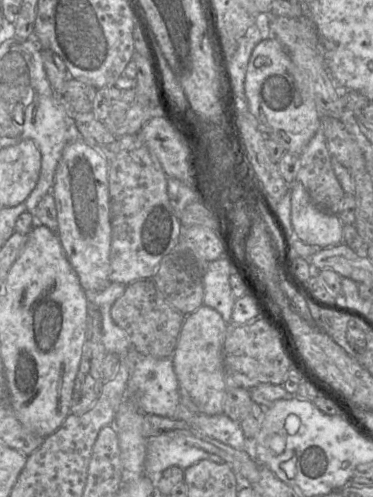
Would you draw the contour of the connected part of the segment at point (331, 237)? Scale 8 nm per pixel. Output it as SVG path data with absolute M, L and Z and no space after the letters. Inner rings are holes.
M298 180L290 184L290 193L291 223L301 241L320 248L342 243L343 224L336 214L318 207Z

